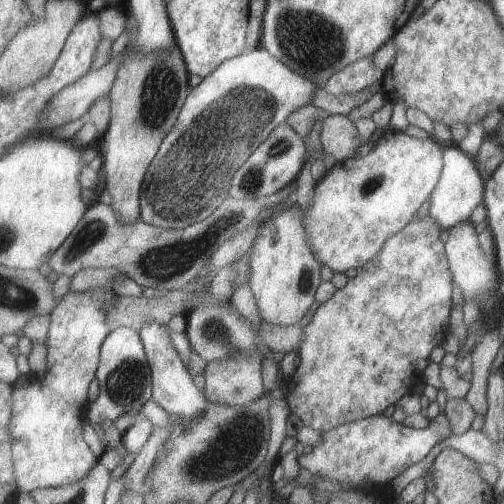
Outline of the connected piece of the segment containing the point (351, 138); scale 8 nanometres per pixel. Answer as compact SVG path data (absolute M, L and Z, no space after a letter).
M330 115L322 120L321 143L325 154L332 154L337 162L344 162L348 158L355 156L356 151L360 146L368 144L372 140L362 142L357 132L355 121L348 115Z

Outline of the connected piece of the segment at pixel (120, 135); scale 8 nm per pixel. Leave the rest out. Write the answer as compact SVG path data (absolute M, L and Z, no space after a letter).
M132 12L126 13L128 46L122 50L122 64L116 72L112 91L111 120L100 146L103 157L106 187L112 197L112 210L122 224L132 224L140 220L140 190L144 176L160 145L174 124L176 124L182 105L191 91L188 82L189 72L182 52L175 43L170 50L140 52L132 48L139 31L139 22Z

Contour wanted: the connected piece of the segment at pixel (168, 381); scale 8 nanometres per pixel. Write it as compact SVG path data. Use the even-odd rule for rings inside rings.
M150 322L144 324L139 330L153 376L152 399L169 414L176 414L188 421L196 420L206 412L209 402L204 396L204 391L192 381L193 378L186 369L184 359L178 354L168 329L166 325Z

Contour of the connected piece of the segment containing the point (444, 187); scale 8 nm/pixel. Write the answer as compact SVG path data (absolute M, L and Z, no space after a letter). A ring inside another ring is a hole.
M454 143L442 149L443 169L436 188L430 194L429 215L440 224L442 230L470 221L470 216L478 204L484 201L485 180L478 164Z

